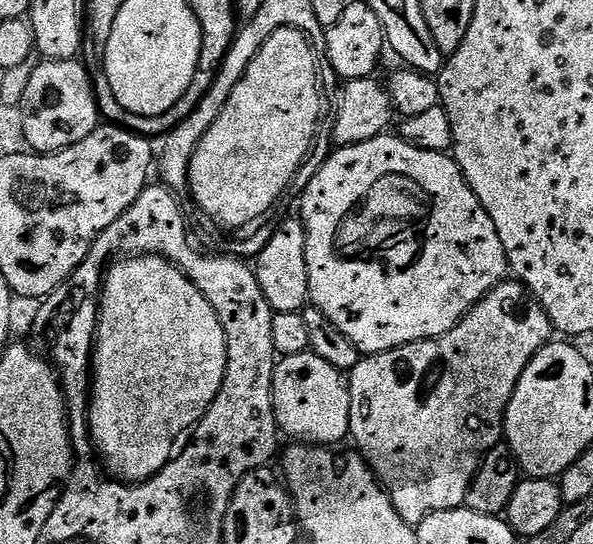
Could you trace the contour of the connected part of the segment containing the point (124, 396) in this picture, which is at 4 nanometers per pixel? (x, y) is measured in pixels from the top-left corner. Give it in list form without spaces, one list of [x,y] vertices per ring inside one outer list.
[[[130,256],[127,258],[120,258],[115,261],[107,269],[106,275],[102,281],[102,295],[100,298],[100,322],[96,326],[96,346],[92,354],[92,371],[90,373],[90,403],[88,405],[88,435],[92,437],[92,445],[96,447],[97,453],[101,457],[104,456],[108,459],[107,471],[111,473],[113,477],[119,478],[124,482],[143,482],[148,480],[152,476],[159,474],[168,461],[172,459],[174,453],[177,451],[178,443],[176,439],[185,432],[185,434],[191,433],[195,429],[196,425],[200,423],[200,420],[207,414],[209,406],[214,402],[214,398],[218,394],[218,390],[222,386],[224,381],[224,375],[226,374],[226,366],[228,365],[228,339],[226,334],[222,330],[222,322],[220,321],[220,314],[218,309],[214,306],[210,306],[210,302],[206,302],[204,295],[199,292],[194,285],[192,285],[187,276],[176,267],[175,264],[171,264],[169,260],[164,259],[162,256]]]

